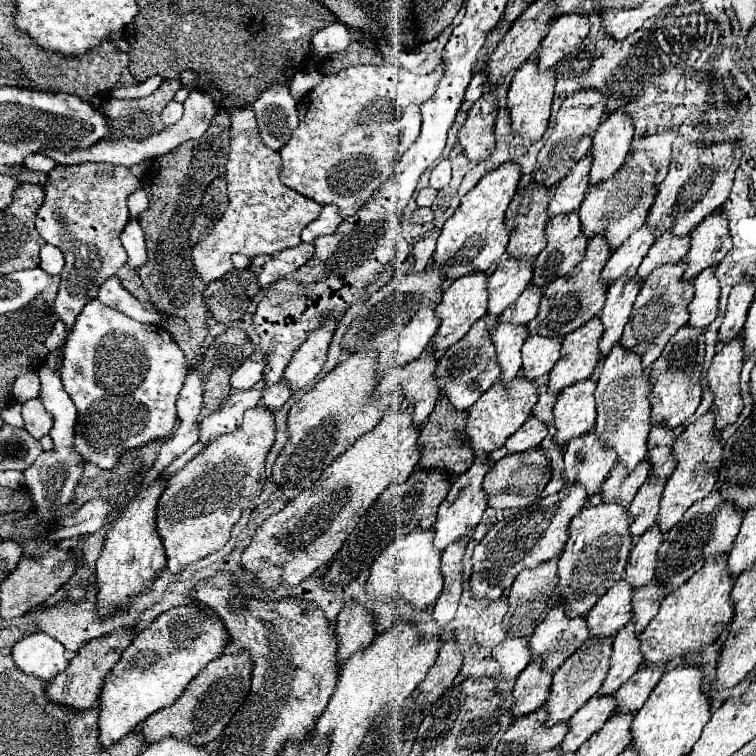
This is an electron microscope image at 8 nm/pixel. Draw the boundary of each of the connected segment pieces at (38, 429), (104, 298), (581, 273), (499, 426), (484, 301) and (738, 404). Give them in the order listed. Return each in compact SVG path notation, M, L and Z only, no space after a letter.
M28 400L22 404L22 418L24 418L24 428L28 428L28 434L34 438L42 438L50 432L54 420L52 414L42 406L40 400Z
M110 276L100 288L98 288L98 300L102 304L108 304L130 318L144 322L144 324L160 324L160 314L156 310L146 310L122 284L116 276Z
M602 234L594 236L592 242L588 242L584 260L578 266L574 266L572 272L568 272L566 276L560 276L548 284L538 316L532 322L528 322L528 332L564 338L568 332L574 332L576 328L580 328L582 324L586 324L588 320L598 316L600 310L604 308L608 286L610 286L600 280L600 272L604 270L608 258L610 258L610 252L612 250L608 248L606 238Z
M516 376L510 382L496 382L488 392L484 392L478 402L468 410L466 436L472 450L478 452L494 452L526 422L534 404L538 402L538 386L536 380L528 380L526 376Z
M468 272L468 276L460 276L444 292L444 300L436 310L436 314L440 316L440 328L432 338L432 348L436 348L436 352L444 352L448 346L456 344L470 330L470 326L486 312L488 312L488 274Z
M736 336L724 344L714 356L714 362L706 374L706 380L714 392L714 408L718 410L718 430L734 424L744 408L740 394L740 372L744 364L742 344L742 336Z

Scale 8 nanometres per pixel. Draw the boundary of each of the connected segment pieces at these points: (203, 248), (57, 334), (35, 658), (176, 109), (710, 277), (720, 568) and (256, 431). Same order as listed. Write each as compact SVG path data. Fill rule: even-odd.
M228 108L230 114L230 154L226 164L228 210L208 234L192 248L196 272L204 282L222 278L232 268L232 254L242 252L248 258L258 254L274 254L300 244L300 232L306 224L318 218L322 206L294 190L288 190L278 178L282 158L278 152L260 144L254 112L250 108ZM244 192L244 194L242 194Z
M56 322L56 324L54 324L54 330L50 332L50 336L48 336L48 340L46 340L46 348L48 348L50 352L56 352L58 348L64 346L64 340L66 340L66 326L64 326L62 322Z
M44 632L24 636L12 648L14 662L26 674L32 674L42 680L52 680L56 674L66 670L68 660L64 652L64 646Z
M172 100L172 102L168 102L168 106L162 110L160 118L162 118L162 122L164 122L166 126L170 126L170 124L176 124L176 122L182 118L182 112L184 112L182 104Z
M716 266L706 268L694 278L696 294L690 308L690 326L706 328L718 316L718 298L720 298L720 282L714 276Z
M728 552L710 556L700 572L690 576L690 580L686 580L680 588L676 588L676 592L672 590L662 600L660 612L640 634L644 654L642 668L650 668L652 664L678 662L684 654L696 654L702 646L718 640L718 636L734 616L734 602L730 600L732 588L734 576L728 570Z
M262 404L250 408L244 412L244 422L238 430L214 438L198 456L194 456L184 468L180 468L172 478L164 494L158 502L158 534L166 548L166 560L168 568L172 572L180 572L184 566L220 550L228 538L232 526L240 520L242 512L248 508L248 496L258 496L266 482L266 456L274 444L276 438L276 422L274 422L274 410L266 408Z

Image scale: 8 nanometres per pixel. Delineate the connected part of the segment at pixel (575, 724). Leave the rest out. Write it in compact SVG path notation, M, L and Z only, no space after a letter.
M612 694L608 696L594 696L590 698L568 722L570 732L566 734L564 742L560 744L562 750L578 750L596 730L600 730L606 720L614 714L618 702Z

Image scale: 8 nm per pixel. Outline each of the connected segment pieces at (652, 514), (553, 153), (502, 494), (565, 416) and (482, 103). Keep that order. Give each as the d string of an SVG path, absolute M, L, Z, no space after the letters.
M646 478L646 482L640 486L636 498L632 500L630 516L632 516L634 542L656 522L664 484L666 484L666 478Z
M584 86L576 90L572 96L568 96L558 110L556 126L550 138L546 140L544 148L538 154L538 162L534 168L536 182L542 182L544 186L554 186L556 182L560 182L568 174L572 164L576 164L584 154L590 152L596 128L600 126L600 120L604 120L604 116L606 116L606 96L602 92Z
M538 446L532 452L516 452L508 454L500 462L496 462L496 468L484 478L484 490L488 492L488 506L492 508L524 508L530 506L546 488L546 484L552 478L550 458L548 454Z
M584 378L580 382L574 382L572 386L564 388L556 400L554 416L556 416L556 442L564 446L568 440L582 436L590 428L594 428L596 422L596 402L594 402L594 390L596 390L596 378Z
M494 90L486 92L480 100L476 100L472 110L468 112L468 120L460 128L458 140L464 148L464 154L470 160L480 162L492 154L496 146L496 134L494 134L496 114L498 114L498 100Z

